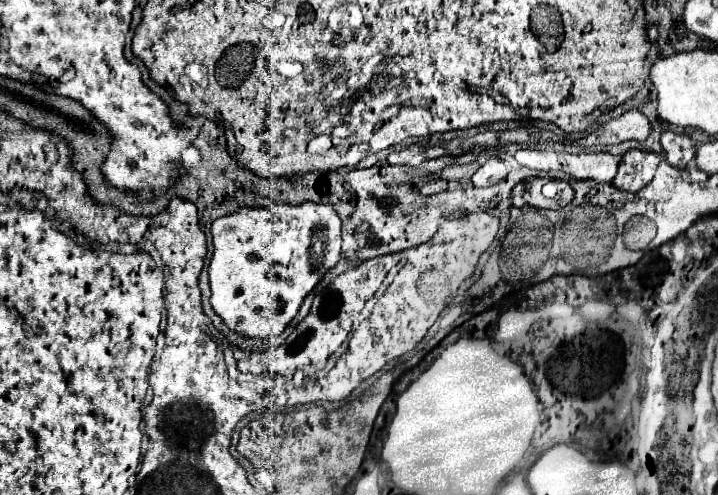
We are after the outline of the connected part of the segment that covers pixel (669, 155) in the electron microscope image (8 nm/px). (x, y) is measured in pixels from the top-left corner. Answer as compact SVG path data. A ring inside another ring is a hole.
M670 130L662 132L662 148L664 148L666 160L678 168L684 168L694 158L694 152L696 152L696 148L688 136L676 134Z

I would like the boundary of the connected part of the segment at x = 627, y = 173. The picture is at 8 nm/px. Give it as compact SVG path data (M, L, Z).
M628 150L618 166L618 174L612 184L624 192L638 192L642 190L652 178L660 164L660 154L646 152L646 150Z

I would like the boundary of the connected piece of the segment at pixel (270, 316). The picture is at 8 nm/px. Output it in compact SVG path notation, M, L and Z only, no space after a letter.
M304 202L300 206L290 206L290 204L276 204L270 208L240 208L234 214L222 216L218 220L214 220L212 224L212 236L214 236L214 256L210 262L210 288L212 288L212 310L222 318L222 322L238 336L244 338L276 338L280 336L286 326L292 322L292 318L298 314L304 298L308 296L308 292L312 288L316 288L316 284L326 276L326 272L330 268L334 268L340 260L340 246L342 246L342 236L340 236L340 216L336 214L336 210L328 204L314 204L314 202Z

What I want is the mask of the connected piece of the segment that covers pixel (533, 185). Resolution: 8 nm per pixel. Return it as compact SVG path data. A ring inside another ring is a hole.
M530 178L512 188L512 204L534 208L562 208L570 204L574 190L568 182L546 182L544 178Z

